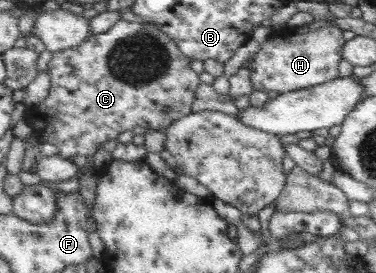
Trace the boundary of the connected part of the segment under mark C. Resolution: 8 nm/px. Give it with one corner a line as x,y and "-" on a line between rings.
120,19
114,26
110,26
106,32
92,35
82,46
76,46
76,48
53,54
47,68
52,81
50,94
42,104
38,104
36,112
32,110
32,116
26,116
26,118
30,120
30,124
34,124
36,130
43,132
43,142
54,144
58,148
58,154
60,154
60,156
70,160
72,160
74,156
90,156
96,152
99,144
106,142
106,140
114,140
120,132
126,132
126,130
131,131
135,126
139,126
143,129
164,130
170,122
176,121
178,118
191,113
194,91
201,82
197,74
190,69
189,62
190,60
184,57
184,54
180,53
176,44
168,38
168,36
164,35
161,30
158,30
157,27
154,27
150,23
137,24
136,22
125,22

